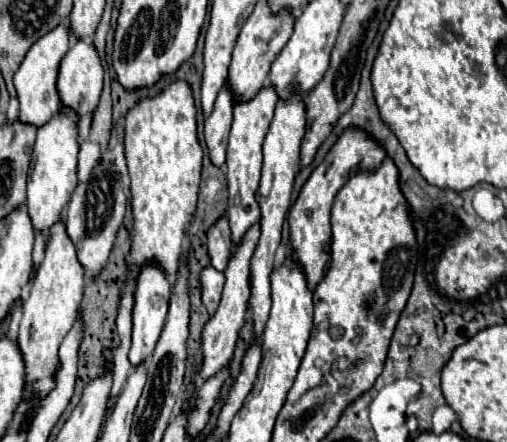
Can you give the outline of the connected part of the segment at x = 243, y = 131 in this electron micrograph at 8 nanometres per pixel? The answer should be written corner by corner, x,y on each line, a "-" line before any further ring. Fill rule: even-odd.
272,84
262,86
256,96
250,100
236,102
234,106
234,122
230,130
230,144
226,152
226,178
228,178
228,222
232,230
234,246
240,242
244,232
258,222
260,210
258,210
258,178
262,176
262,142
266,138
266,130
270,128
274,108
278,102
278,94

